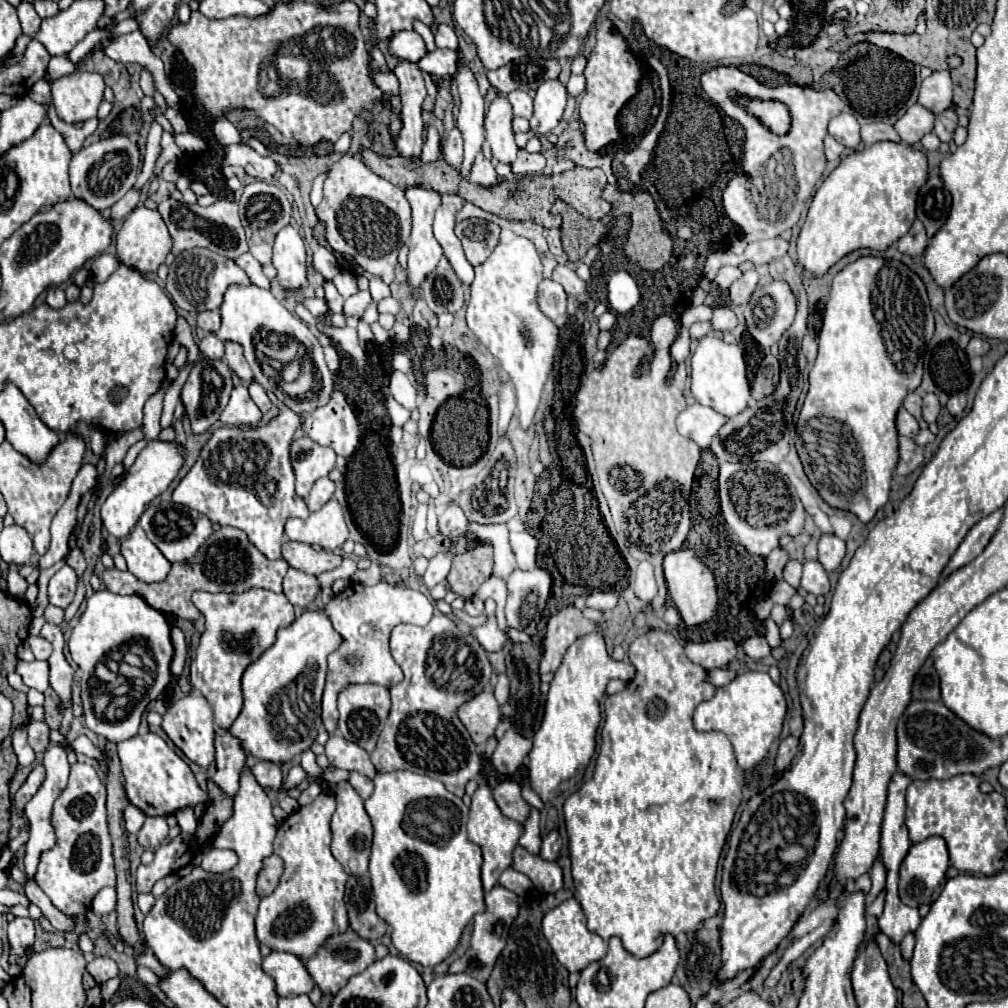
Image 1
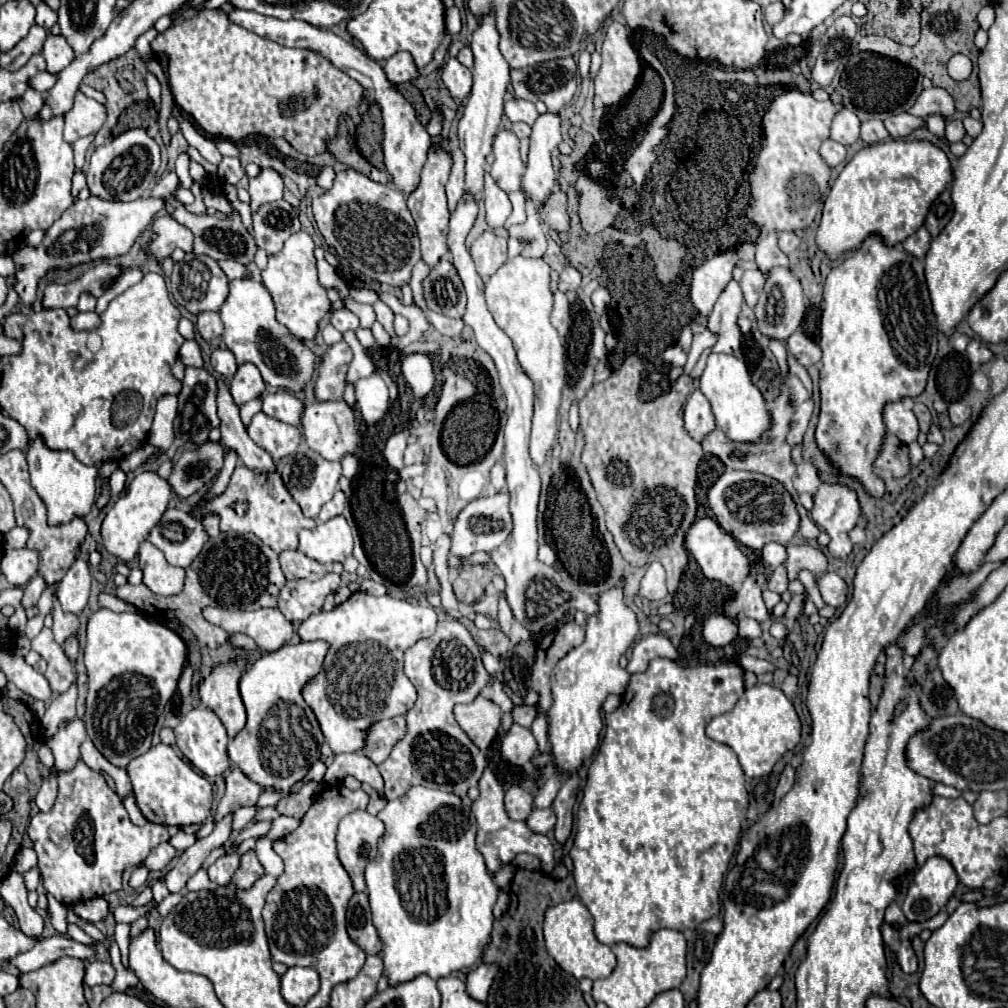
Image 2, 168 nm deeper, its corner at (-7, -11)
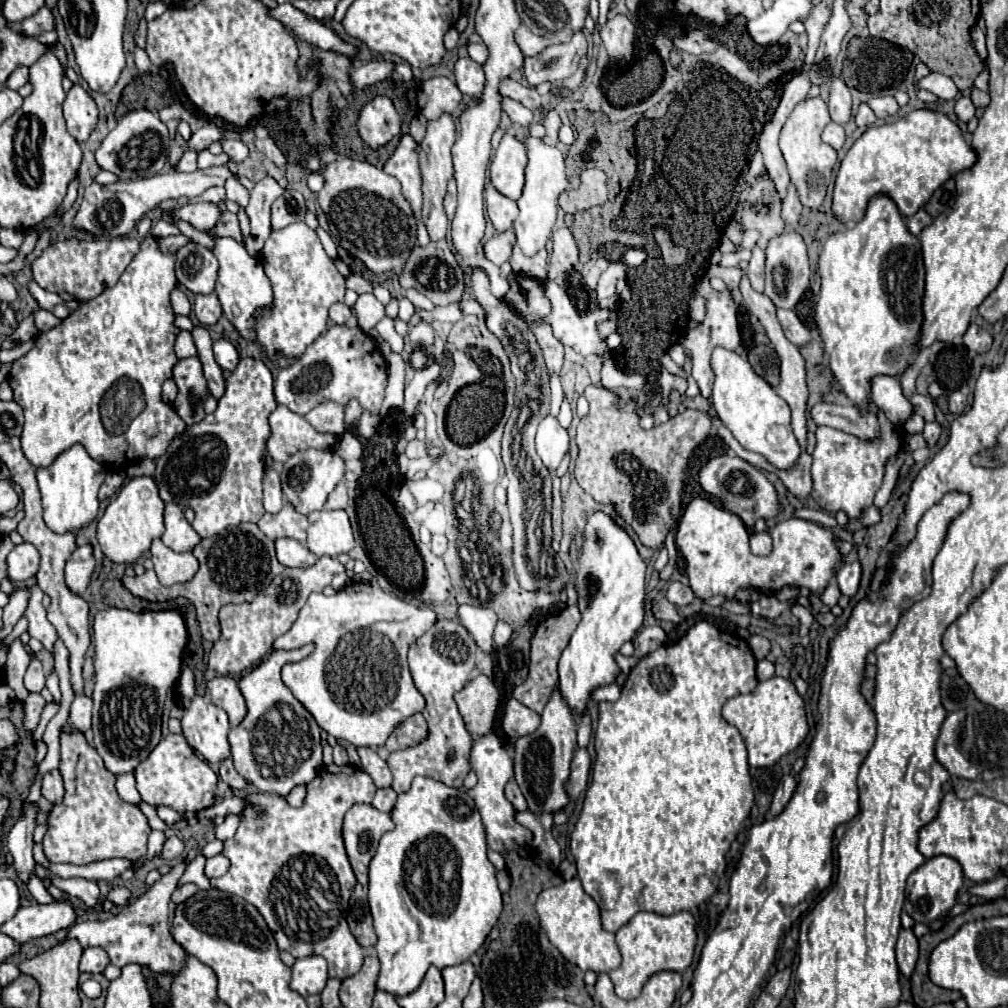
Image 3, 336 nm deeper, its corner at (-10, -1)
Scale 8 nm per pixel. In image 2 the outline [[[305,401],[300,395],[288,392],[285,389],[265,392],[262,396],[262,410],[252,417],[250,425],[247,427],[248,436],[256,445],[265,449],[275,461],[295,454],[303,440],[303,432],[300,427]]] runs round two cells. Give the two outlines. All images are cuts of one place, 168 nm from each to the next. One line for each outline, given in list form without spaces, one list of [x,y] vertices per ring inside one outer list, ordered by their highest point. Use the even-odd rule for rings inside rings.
[[[285,389],[265,392],[262,396],[262,412],[269,417],[274,417],[283,423],[300,426],[305,401],[300,395],[288,392]]]
[[[259,411],[247,427],[248,436],[256,445],[265,449],[275,461],[295,454],[303,440],[300,426],[283,423]]]

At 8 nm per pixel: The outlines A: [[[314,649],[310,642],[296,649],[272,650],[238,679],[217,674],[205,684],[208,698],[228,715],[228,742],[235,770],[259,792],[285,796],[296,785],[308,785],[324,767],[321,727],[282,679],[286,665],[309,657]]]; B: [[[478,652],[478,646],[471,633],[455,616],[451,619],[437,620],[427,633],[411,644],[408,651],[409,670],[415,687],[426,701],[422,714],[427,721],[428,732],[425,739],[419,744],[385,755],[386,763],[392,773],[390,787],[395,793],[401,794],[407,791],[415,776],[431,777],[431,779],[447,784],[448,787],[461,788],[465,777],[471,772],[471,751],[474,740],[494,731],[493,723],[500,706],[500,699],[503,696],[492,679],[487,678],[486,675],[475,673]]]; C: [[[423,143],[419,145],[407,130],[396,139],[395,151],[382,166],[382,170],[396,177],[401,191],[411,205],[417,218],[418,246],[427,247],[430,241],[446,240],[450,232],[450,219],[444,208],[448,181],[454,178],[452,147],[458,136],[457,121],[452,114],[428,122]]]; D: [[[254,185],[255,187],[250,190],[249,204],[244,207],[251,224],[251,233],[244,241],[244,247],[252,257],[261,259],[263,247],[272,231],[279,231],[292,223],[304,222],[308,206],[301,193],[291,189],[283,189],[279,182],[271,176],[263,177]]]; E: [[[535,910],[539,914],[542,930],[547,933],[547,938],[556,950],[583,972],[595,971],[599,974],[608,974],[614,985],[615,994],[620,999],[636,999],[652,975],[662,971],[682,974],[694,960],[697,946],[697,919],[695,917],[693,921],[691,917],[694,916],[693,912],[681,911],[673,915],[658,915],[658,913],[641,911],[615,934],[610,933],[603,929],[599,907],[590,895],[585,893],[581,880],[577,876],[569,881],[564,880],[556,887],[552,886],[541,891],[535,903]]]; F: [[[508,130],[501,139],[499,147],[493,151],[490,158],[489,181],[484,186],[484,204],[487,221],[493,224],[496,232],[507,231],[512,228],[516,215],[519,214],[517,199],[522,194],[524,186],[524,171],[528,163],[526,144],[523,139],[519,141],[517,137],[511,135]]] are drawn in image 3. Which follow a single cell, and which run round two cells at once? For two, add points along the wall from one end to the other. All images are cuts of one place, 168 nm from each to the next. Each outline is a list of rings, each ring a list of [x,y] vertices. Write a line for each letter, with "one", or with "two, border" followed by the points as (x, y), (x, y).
A: two, border (238, 679), (238, 689), (246, 704), (246, 712), (243, 718), (230, 728)
B: two, border (475, 673), (466, 685), (453, 696), (464, 726), (474, 739)
C: two, border (421, 145), (419, 152), (421, 176), (419, 219), (426, 228), (430, 240)
D: two, border (286, 190), (271, 204), (269, 209), (272, 230)
E: two, border (615, 934), (615, 941), (621, 955), (621, 961), (608, 974)
F: two, border (489, 181), (503, 193), (516, 202)

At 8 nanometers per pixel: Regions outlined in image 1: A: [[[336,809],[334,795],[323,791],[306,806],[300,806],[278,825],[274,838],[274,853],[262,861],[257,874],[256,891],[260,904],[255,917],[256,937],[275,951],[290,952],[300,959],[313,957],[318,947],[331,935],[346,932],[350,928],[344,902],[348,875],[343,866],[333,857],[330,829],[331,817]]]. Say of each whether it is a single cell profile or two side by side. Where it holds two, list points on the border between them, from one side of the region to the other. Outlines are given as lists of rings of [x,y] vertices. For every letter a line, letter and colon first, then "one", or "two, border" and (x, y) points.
A: two, border (273, 853), (280, 857), (283, 863), (283, 871), (277, 886), (260, 899)

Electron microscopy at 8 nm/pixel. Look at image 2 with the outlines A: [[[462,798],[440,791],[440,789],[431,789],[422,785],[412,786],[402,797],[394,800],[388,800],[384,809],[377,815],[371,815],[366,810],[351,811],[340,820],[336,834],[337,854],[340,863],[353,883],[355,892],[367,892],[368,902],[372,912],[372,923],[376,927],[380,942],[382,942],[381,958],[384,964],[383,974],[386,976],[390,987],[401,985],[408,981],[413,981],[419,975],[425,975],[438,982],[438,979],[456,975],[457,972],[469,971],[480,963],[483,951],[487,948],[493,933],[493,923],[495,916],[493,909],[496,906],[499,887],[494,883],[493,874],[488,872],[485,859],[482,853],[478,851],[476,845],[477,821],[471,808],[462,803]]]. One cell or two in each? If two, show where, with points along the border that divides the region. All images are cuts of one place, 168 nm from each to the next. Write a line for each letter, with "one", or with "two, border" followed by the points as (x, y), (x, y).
A: two, border (377, 815), (384, 825), (384, 831), (377, 840), (375, 856), (364, 869), (365, 891)

